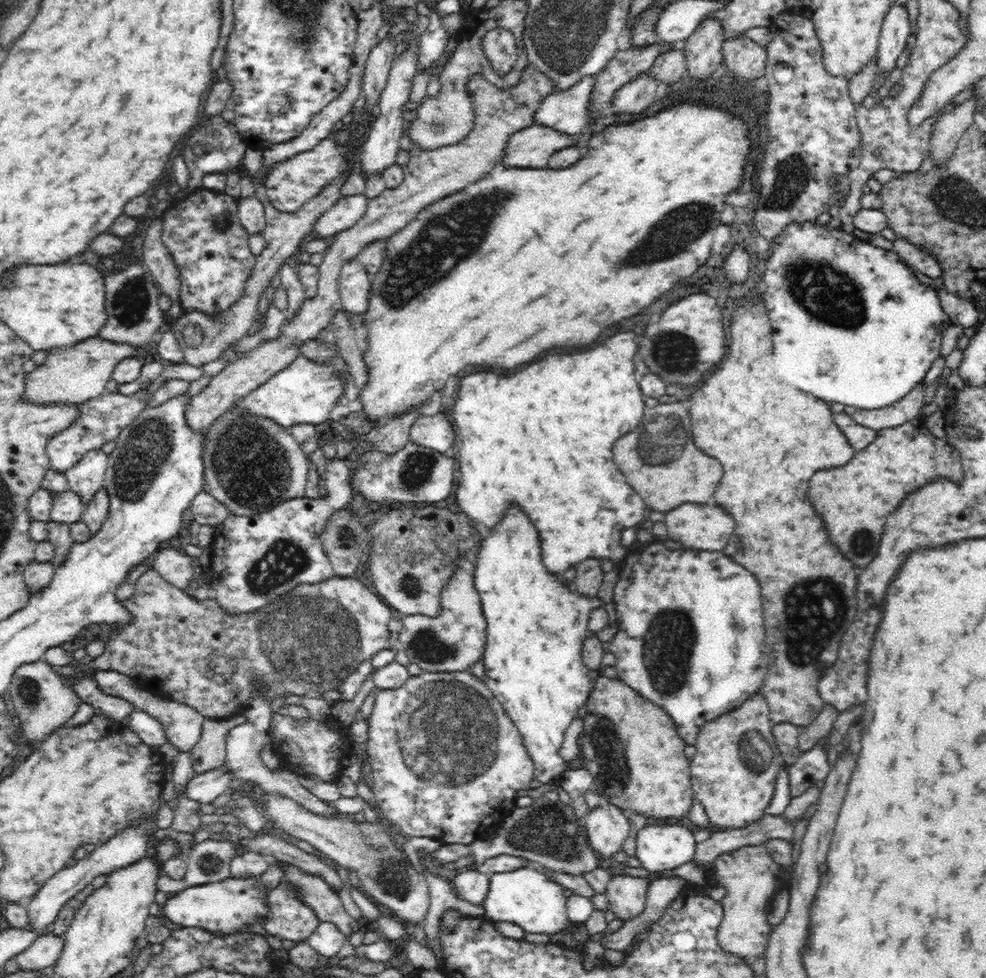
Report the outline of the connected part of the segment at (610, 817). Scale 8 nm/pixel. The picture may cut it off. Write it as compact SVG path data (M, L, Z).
M609 803L604 808L598 806L592 809L584 819L588 843L599 858L610 859L613 854L623 850L630 830L626 811Z

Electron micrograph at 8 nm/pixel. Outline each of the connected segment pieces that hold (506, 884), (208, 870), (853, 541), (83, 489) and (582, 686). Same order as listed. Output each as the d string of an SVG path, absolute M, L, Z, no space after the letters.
M532 867L496 872L490 877L489 891L483 902L484 917L492 922L510 922L532 934L556 934L569 924L565 888L547 874Z
M206 840L194 846L185 857L187 869L181 879L160 874L156 881L157 890L169 895L201 884L218 882L230 877L230 863L239 848L236 842Z
M923 416L877 434L876 440L858 452L846 466L816 472L808 492L808 498L824 520L830 540L856 567L870 564L872 556L876 556L886 518L900 506L904 496L936 478L957 484L964 478L958 450L945 439L937 440L926 428Z
M102 449L88 451L80 462L64 473L70 483L70 491L78 493L85 505L92 500L98 490L104 487L108 461L109 455L106 455Z
M510 508L510 510L506 512L504 520L500 520L500 522L489 531L488 537L481 542L474 578L474 586L479 592L482 610L487 624L487 641L483 657L481 658L485 666L485 671L481 679L486 683L486 686L488 686L492 693L494 693L496 700L504 707L506 714L517 726L520 738L524 741L524 746L527 748L528 754L534 763L533 779L536 780L536 782L540 782L541 785L545 785L552 782L553 779L556 780L565 770L575 767L570 766L570 763L566 763L566 760L564 760L558 752L560 752L560 748L562 748L566 730L568 730L568 727L572 724L574 718L576 718L577 710L580 710L580 707L584 706L584 703L588 700L588 696L590 696L593 687L594 674L592 674L589 668L583 663L581 654L583 652L584 639L590 634L587 627L590 611L601 607L604 602L598 598L598 596L591 598L591 596L579 594L574 588L570 587L570 584L564 585L559 576L558 580L556 580L556 576L552 576L552 573L546 570L542 558L540 558L540 540L538 540L538 532L536 532L536 528L530 524L530 520L526 518L526 514L520 512L520 508Z

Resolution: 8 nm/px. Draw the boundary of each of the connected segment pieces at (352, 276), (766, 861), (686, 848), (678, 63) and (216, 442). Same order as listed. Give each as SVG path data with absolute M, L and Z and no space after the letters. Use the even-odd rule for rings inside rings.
M357 257L347 260L337 278L342 309L348 314L366 313L372 276Z
M764 845L743 848L720 855L708 871L711 884L726 888L727 893L720 901L724 908L724 920L717 930L716 940L720 948L730 954L749 960L752 956L763 956L770 933L768 906L778 890L774 882L778 880L778 863L772 859Z
M649 825L637 834L635 857L648 872L672 870L693 860L697 844L684 825Z
M672 48L662 52L653 65L647 70L647 73L662 84L670 86L678 82L687 74L687 66L683 49Z
M236 401L227 411L221 413L206 432L203 455L204 484L203 490L211 494L218 502L221 502L229 514L236 516L256 516L256 513L268 512L268 509L282 504L285 500L295 499L290 496L292 480L290 480L290 468L286 464L286 452L284 448L260 426L258 415L244 413Z

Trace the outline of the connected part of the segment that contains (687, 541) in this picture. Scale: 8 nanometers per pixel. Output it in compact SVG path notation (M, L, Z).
M682 503L666 514L666 528L668 528L668 536L672 540L680 542L684 548L718 552L718 550L724 550L728 546L730 536L734 532L734 520L730 518L730 514L726 514L718 506Z

